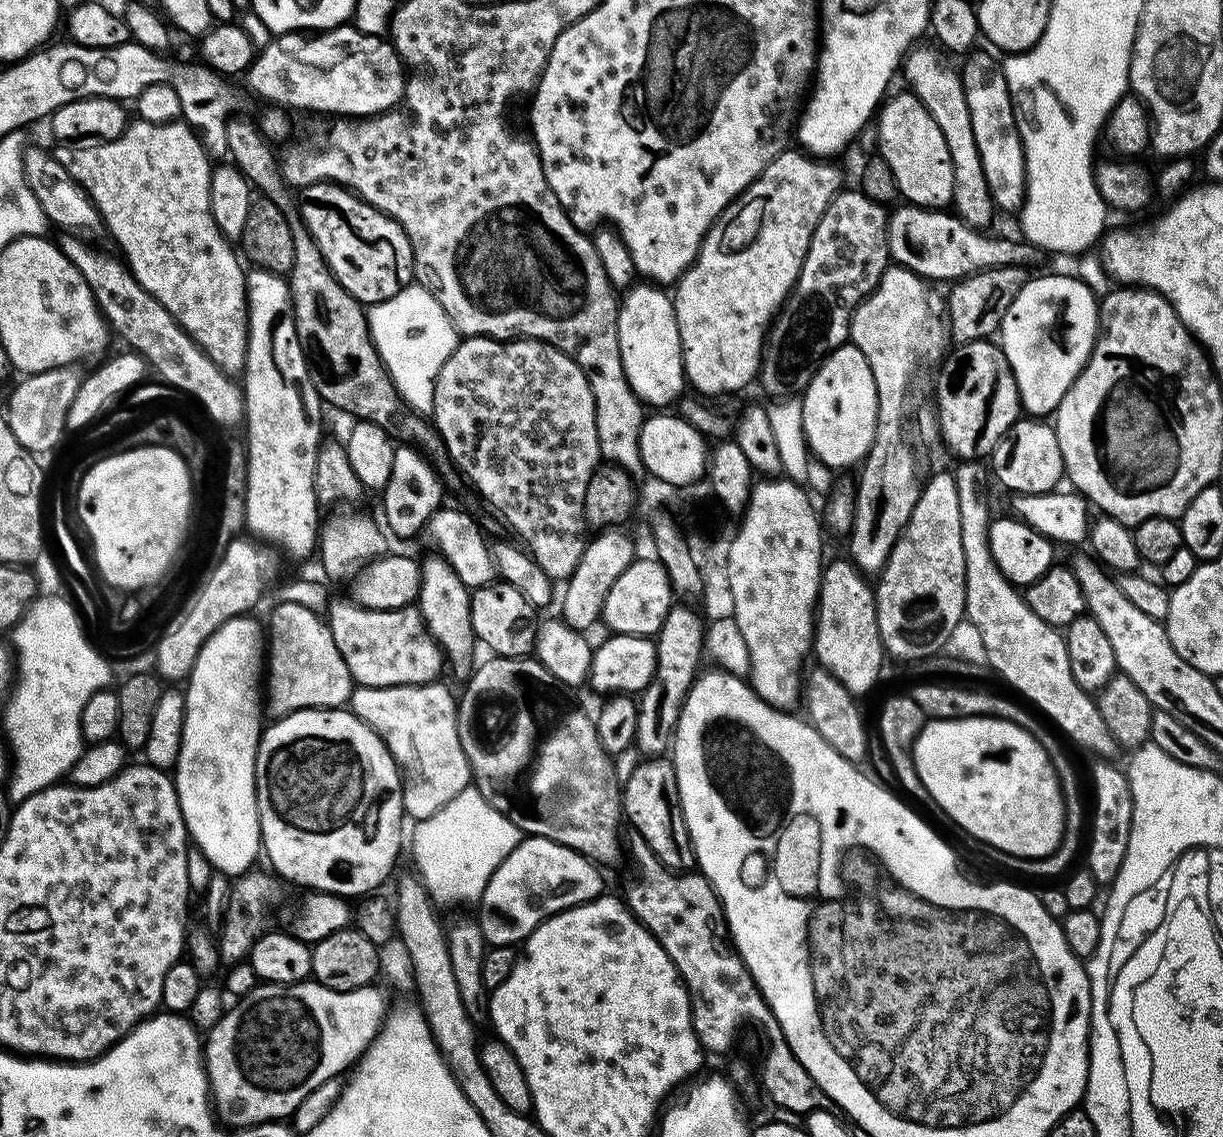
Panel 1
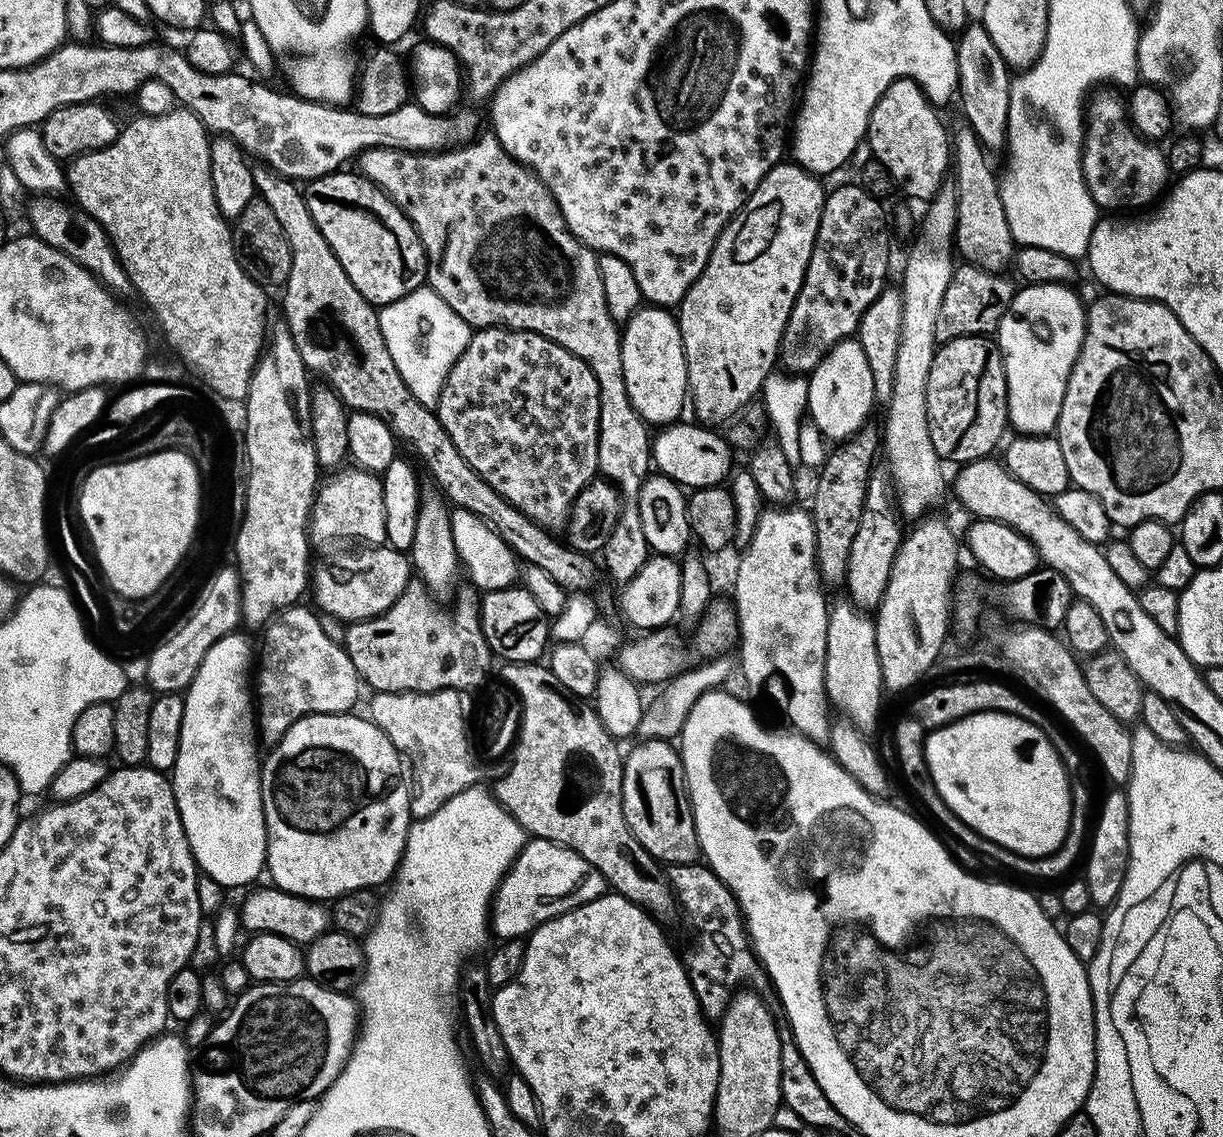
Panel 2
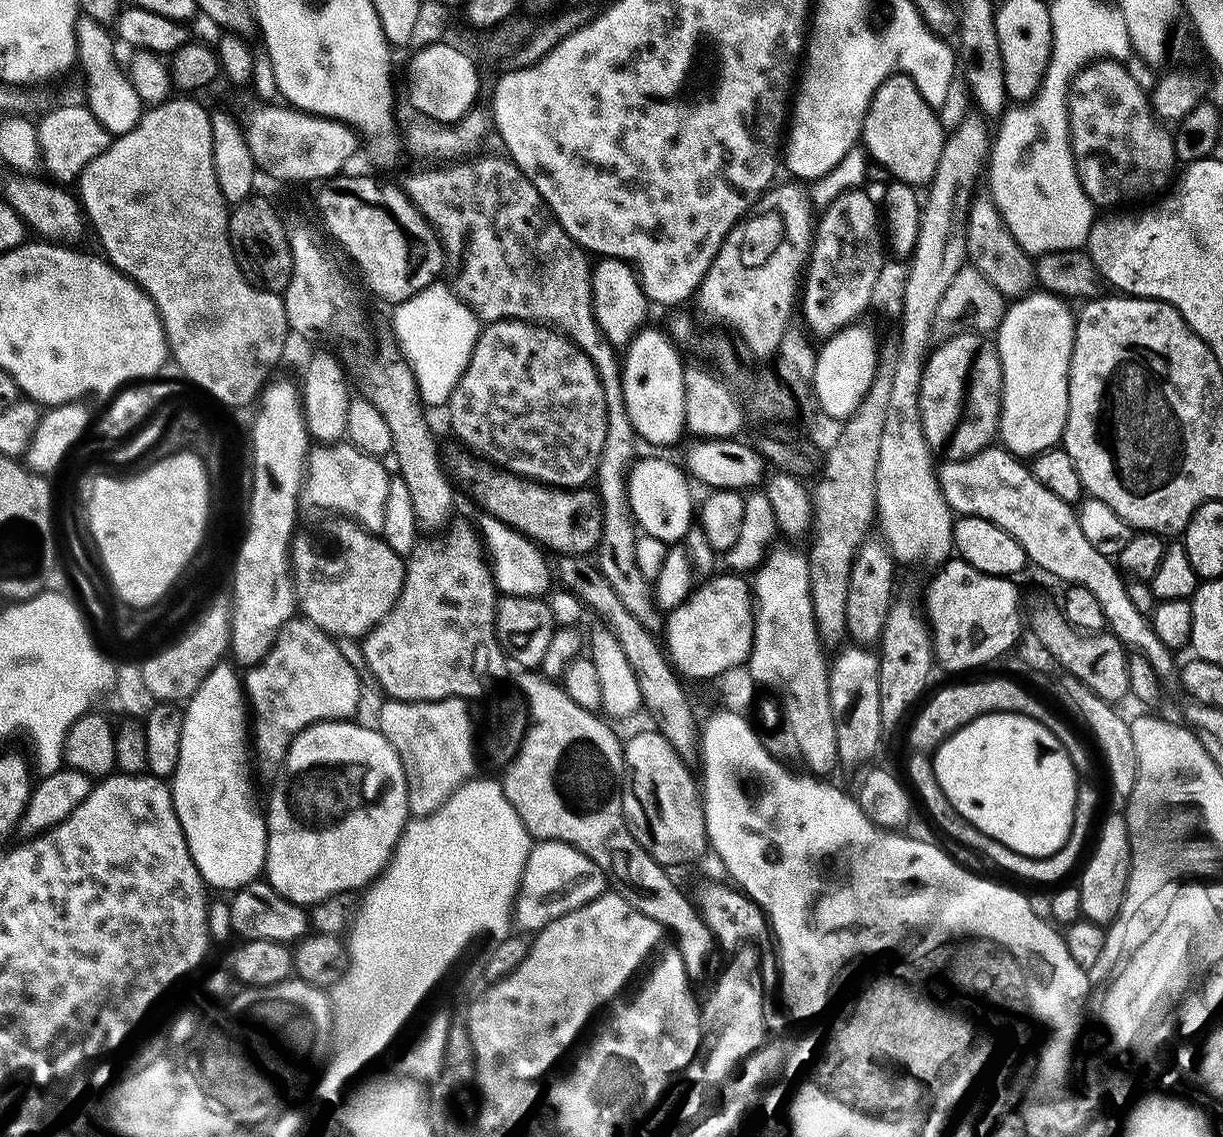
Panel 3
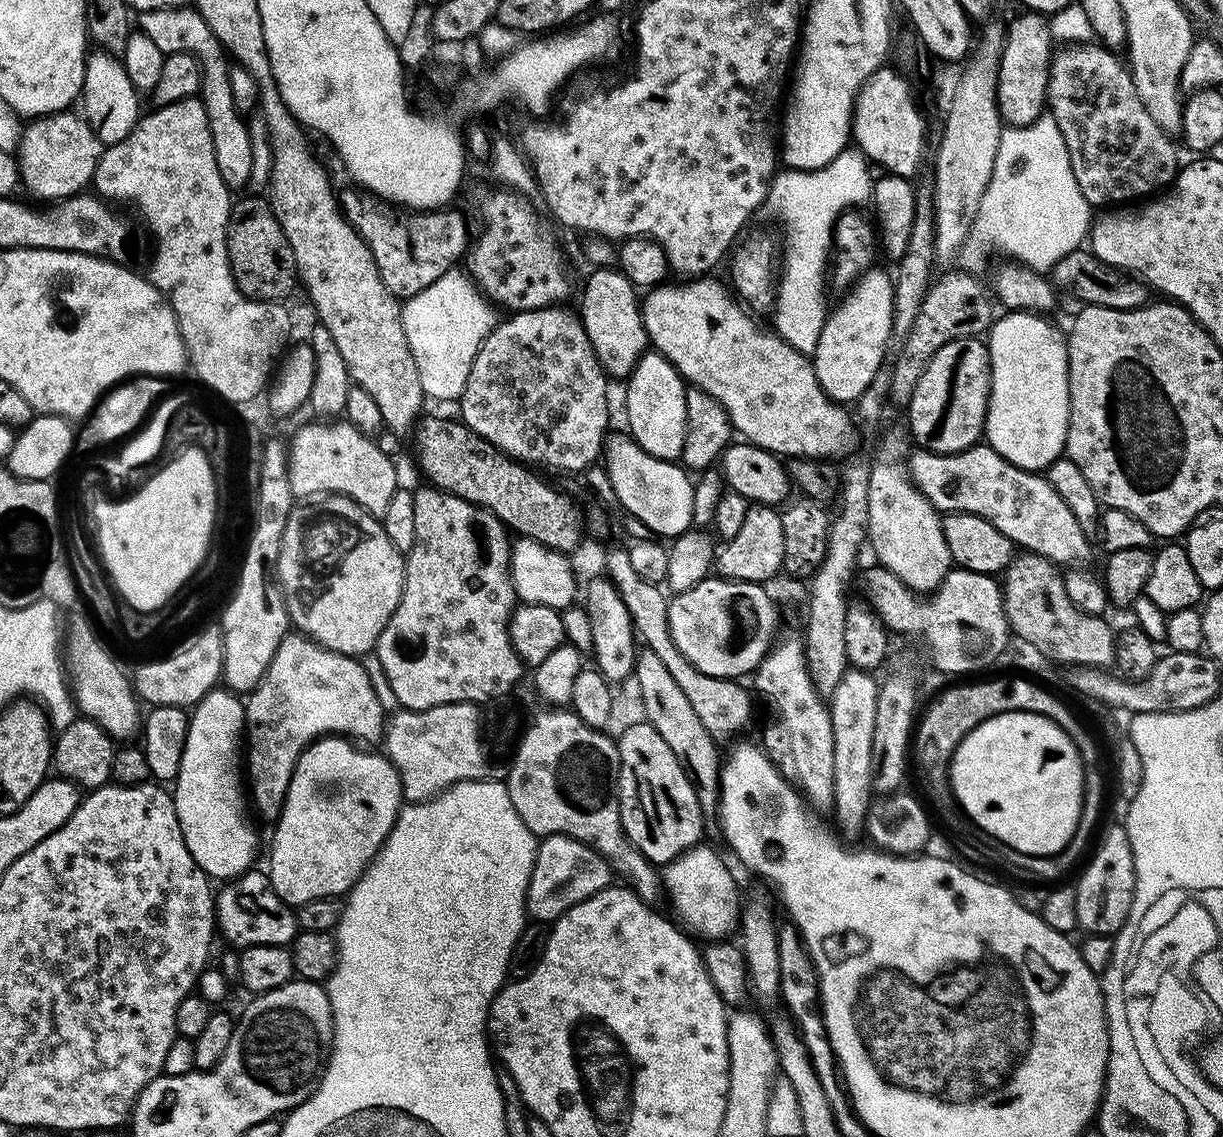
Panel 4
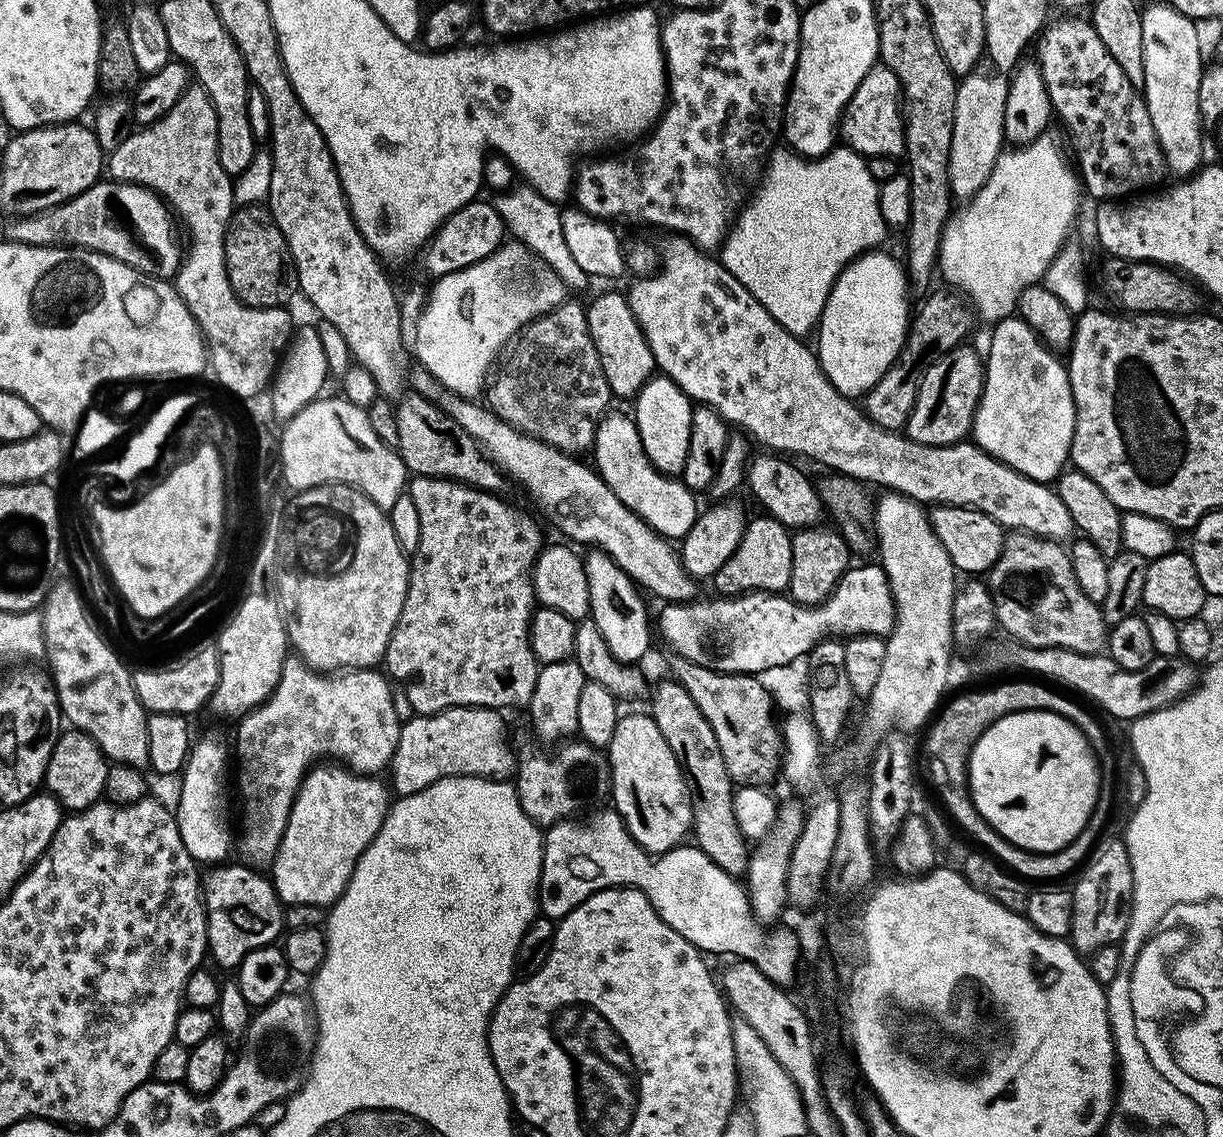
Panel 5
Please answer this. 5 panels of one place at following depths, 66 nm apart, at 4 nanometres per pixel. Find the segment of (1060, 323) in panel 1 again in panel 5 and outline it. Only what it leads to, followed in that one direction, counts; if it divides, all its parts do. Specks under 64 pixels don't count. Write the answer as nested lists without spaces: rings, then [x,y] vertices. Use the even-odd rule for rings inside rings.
[[[1013,314],[1006,320],[995,321],[993,328],[996,329],[993,330],[992,341],[988,344],[988,356],[986,352],[984,392],[976,408],[971,439],[986,454],[1002,461],[1018,474],[1037,480],[1040,484],[1048,484],[1065,471],[1072,454],[1076,407],[1065,361],[1061,358],[1059,360],[1056,357],[1059,355],[1019,315]]]

